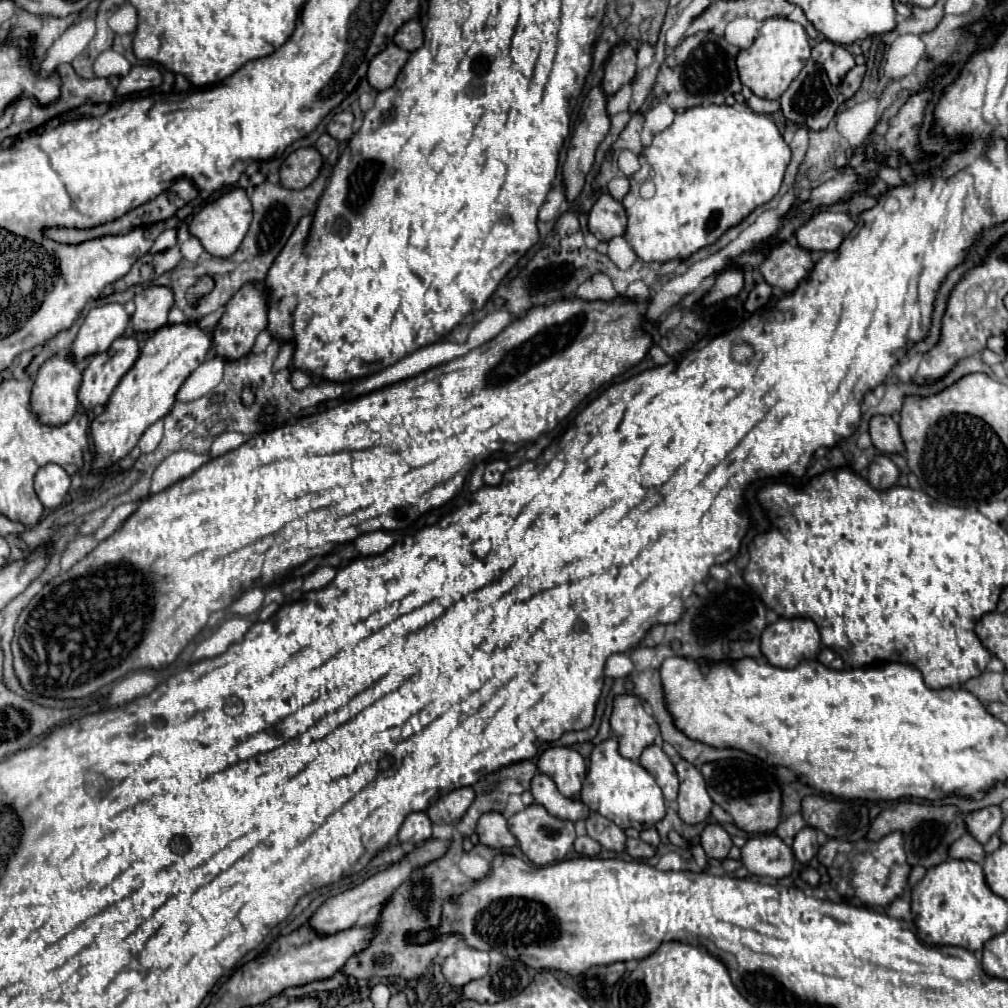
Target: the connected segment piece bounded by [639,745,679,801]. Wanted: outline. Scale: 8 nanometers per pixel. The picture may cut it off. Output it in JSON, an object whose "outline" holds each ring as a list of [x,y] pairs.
{"outline":[[[659,745],[645,747],[641,757],[639,757],[639,763],[641,763],[641,767],[645,767],[655,777],[665,799],[675,801],[677,791],[679,791],[679,779],[675,775],[675,767],[673,767],[671,759],[663,753],[663,749]]]}

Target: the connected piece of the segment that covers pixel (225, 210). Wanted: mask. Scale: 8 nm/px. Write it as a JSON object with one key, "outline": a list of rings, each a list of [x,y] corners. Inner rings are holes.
{"outline":[[[233,189],[221,195],[217,201],[205,205],[197,213],[189,225],[189,233],[197,237],[205,251],[211,253],[213,257],[229,257],[237,251],[249,225],[251,225],[251,201],[247,199],[247,193],[243,189]]]}

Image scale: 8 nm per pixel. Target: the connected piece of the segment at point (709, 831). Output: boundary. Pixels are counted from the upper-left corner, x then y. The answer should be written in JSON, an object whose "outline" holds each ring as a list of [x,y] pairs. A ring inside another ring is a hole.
{"outline":[[[707,823],[701,833],[701,845],[711,859],[727,859],[731,849],[731,837],[719,823]]]}

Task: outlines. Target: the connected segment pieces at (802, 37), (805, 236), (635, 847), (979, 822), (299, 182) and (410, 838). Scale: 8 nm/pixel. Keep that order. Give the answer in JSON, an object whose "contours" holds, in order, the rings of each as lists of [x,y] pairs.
{"contours":[[[[769,17],[763,21],[763,27],[755,43],[749,49],[739,51],[737,55],[737,69],[741,83],[747,85],[757,97],[779,99],[787,91],[787,87],[795,81],[799,71],[805,67],[809,55],[811,47],[803,25],[789,21],[787,17]]],[[[821,211],[801,225],[795,233],[801,247],[817,251],[835,251],[845,235],[855,227],[855,219],[849,213],[839,211]]],[[[627,839],[625,847],[627,847],[625,851],[627,851],[633,859],[649,859],[649,857],[655,855],[655,853],[653,853],[653,847],[647,845],[647,843],[641,841],[641,839]]],[[[989,805],[979,811],[971,811],[965,817],[965,821],[967,821],[969,833],[975,835],[975,839],[979,839],[979,843],[985,845],[989,841],[989,837],[999,831],[999,827],[1003,823],[1003,813],[997,805]]],[[[313,147],[293,151],[279,167],[281,185],[287,189],[303,189],[321,173],[323,157]]],[[[411,813],[399,829],[399,841],[407,845],[419,845],[431,837],[431,819],[421,813]]]]}

